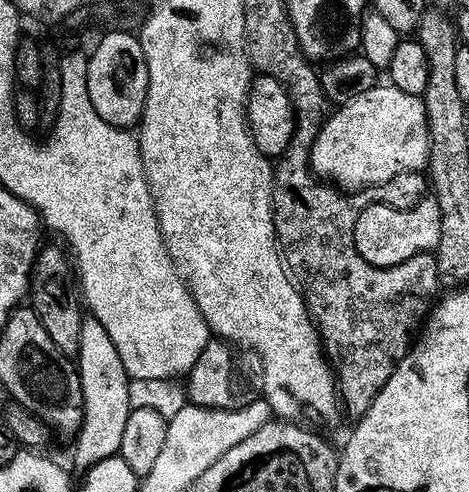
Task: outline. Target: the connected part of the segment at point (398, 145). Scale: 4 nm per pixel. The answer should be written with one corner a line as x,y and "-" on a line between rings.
377,83
343,102
337,109
340,110
321,124
310,150
310,168
317,178
327,179
344,191
359,191
369,185
386,183
399,173
415,173
427,166
432,156
432,144
428,138
428,120
420,97
402,91
391,83

